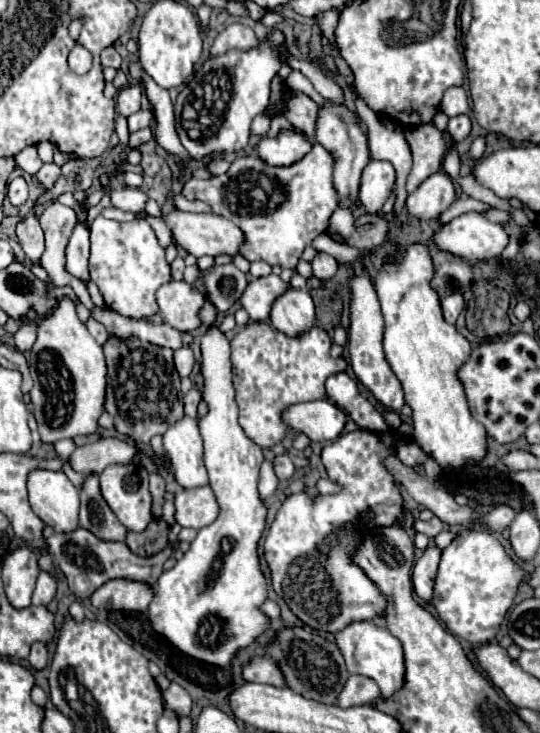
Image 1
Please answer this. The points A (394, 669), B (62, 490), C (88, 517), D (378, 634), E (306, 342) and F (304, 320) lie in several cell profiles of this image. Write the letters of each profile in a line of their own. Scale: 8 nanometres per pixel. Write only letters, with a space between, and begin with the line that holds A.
A D
B
C
E
F

